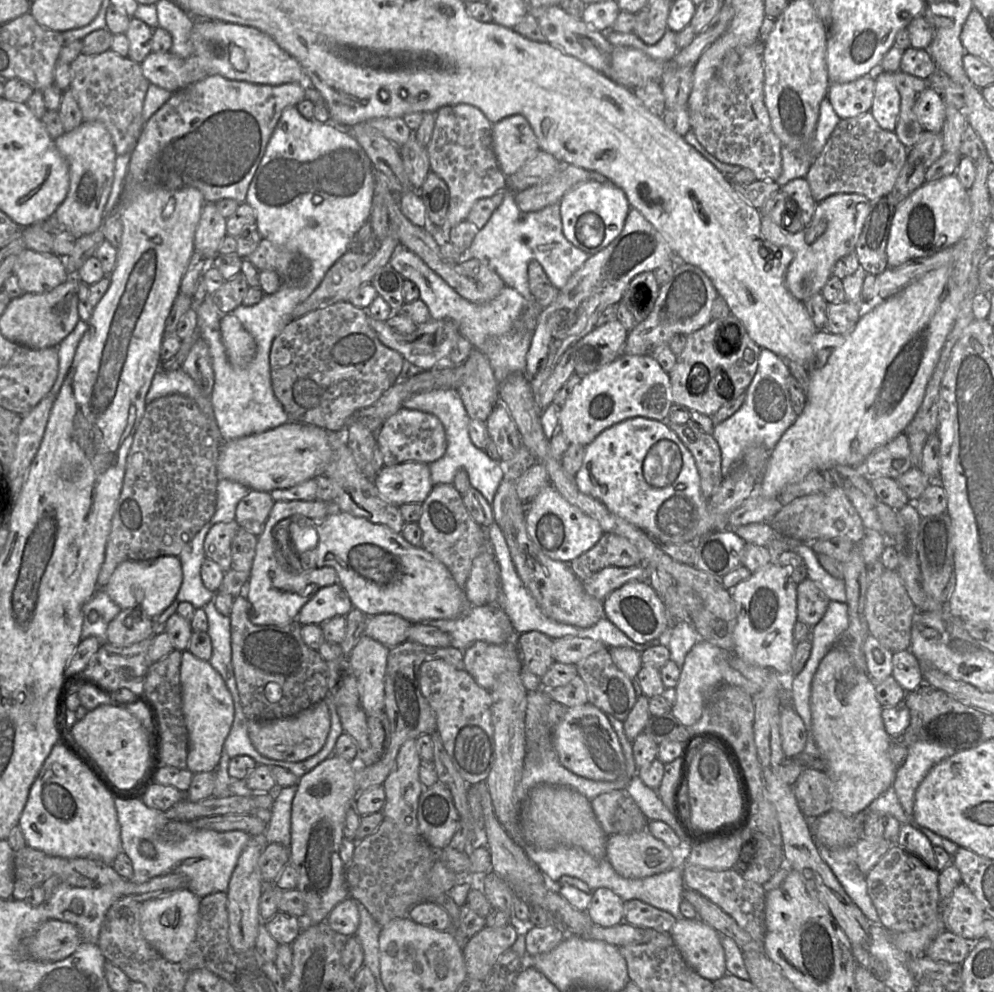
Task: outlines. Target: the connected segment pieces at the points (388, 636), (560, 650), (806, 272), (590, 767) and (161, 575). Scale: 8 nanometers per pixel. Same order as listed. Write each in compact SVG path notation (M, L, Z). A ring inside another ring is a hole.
M379 614L368 617L363 634L391 649L408 640L411 625L397 614Z
M566 636L553 640L552 656L554 662L576 665L604 648L603 643L590 638Z
M857 193L830 195L816 204L811 222L795 233L790 233L770 218L761 216L761 233L764 238L775 246L786 246L794 252L794 257L785 273L785 285L794 298L803 302L814 294L821 293L832 275L835 263L855 249L869 214L870 204L871 201L867 197ZM822 220L827 223L825 232L813 243L806 243L805 236L808 229Z
M589 702L567 708L551 735L559 762L572 773L594 781L614 782L626 774L626 763L618 736L607 715Z
M162 556L151 561L127 560L117 566L104 590L121 610L139 609L155 620L175 600L182 580L182 566L177 556Z

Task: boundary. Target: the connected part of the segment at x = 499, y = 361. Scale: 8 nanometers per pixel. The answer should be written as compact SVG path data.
M401 245L396 247L388 264L404 279L418 286L420 299L427 305L431 319L453 321L460 334L488 358L499 384L511 374L525 375L526 357L533 333L512 332L515 322L529 303L517 290L504 286L493 300L477 304L460 296L419 256Z

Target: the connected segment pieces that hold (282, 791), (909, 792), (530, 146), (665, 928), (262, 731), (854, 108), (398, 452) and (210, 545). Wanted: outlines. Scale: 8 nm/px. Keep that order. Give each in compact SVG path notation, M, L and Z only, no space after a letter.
M297 785L272 788L268 793L271 793L274 799L272 809L269 813L262 814L241 814L241 815L263 815L266 817L267 828L264 833L264 842L279 843L289 848L291 844L291 808L292 801L297 790Z
M917 741L908 747L906 762L896 771L892 784L907 815L913 815L916 790L929 770L955 752L953 748L925 741Z
M520 114L507 116L492 125L492 147L506 177L517 172L540 150L530 123Z
M635 899L625 902L624 922L632 926L654 929L657 932L669 932L676 921L669 912L643 901Z
M324 700L287 718L248 720L248 735L254 748L264 757L286 762L301 762L324 746L330 730L330 713Z
M874 74L846 83L831 83L827 92L833 110L841 119L870 111L875 92Z
M405 407L383 423L376 439L377 447L383 454L384 466L406 462L431 464L444 455L447 447L444 427L436 416Z
M237 522L213 525L204 540L204 552L208 559L216 562L223 572L232 568L231 541L240 528Z

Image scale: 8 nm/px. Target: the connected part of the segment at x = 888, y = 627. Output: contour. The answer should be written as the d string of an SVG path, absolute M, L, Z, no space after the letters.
M885 569L880 577L869 583L864 607L869 635L893 654L910 650L911 628L916 611L896 570Z

